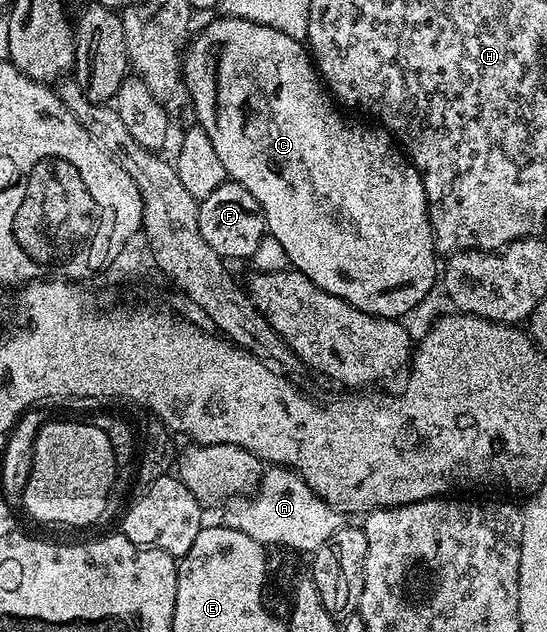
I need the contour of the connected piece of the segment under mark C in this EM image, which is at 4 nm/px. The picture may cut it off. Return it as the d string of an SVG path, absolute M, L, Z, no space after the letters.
M224 16L212 20L188 44L188 53L182 56L182 84L188 87L188 96L192 99L192 108L196 111L195 123L206 130L218 159L226 170L228 180L241 184L258 202L264 211L264 223L267 235L273 236L286 250L289 265L322 290L342 298L347 304L353 304L371 316L404 318L415 304L420 304L428 296L428 291L438 284L438 264L436 268L436 242L432 235L432 223L428 217L428 199L422 186L422 178L416 167L411 164L399 147L394 146L387 132L379 127L363 128L360 124L351 124L346 117L340 116L341 109L330 99L320 73L316 71L313 57L306 51L301 41L282 34L270 26L258 22L243 20L237 16Z

